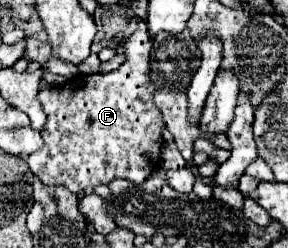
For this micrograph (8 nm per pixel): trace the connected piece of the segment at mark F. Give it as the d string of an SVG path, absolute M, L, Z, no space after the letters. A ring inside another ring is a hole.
M138 20L136 32L124 40L124 52L128 60L114 72L108 74L92 74L92 76L76 76L66 84L54 88L44 86L38 92L38 102L42 104L48 120L42 130L44 146L28 156L32 172L40 178L44 186L64 186L72 194L82 192L88 186L108 184L114 178L124 178L134 184L144 182L158 166L160 148L162 148L162 114L152 102L152 94L156 90L150 80L150 50L152 38L148 34L146 22Z

